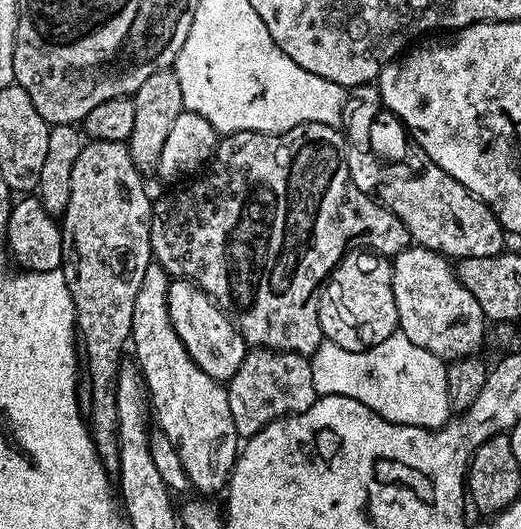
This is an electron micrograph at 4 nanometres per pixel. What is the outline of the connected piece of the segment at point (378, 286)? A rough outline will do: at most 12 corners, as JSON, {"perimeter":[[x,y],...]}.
{"perimeter":[[352,248],[316,303],[325,339],[369,350],[397,333],[392,264]]}

